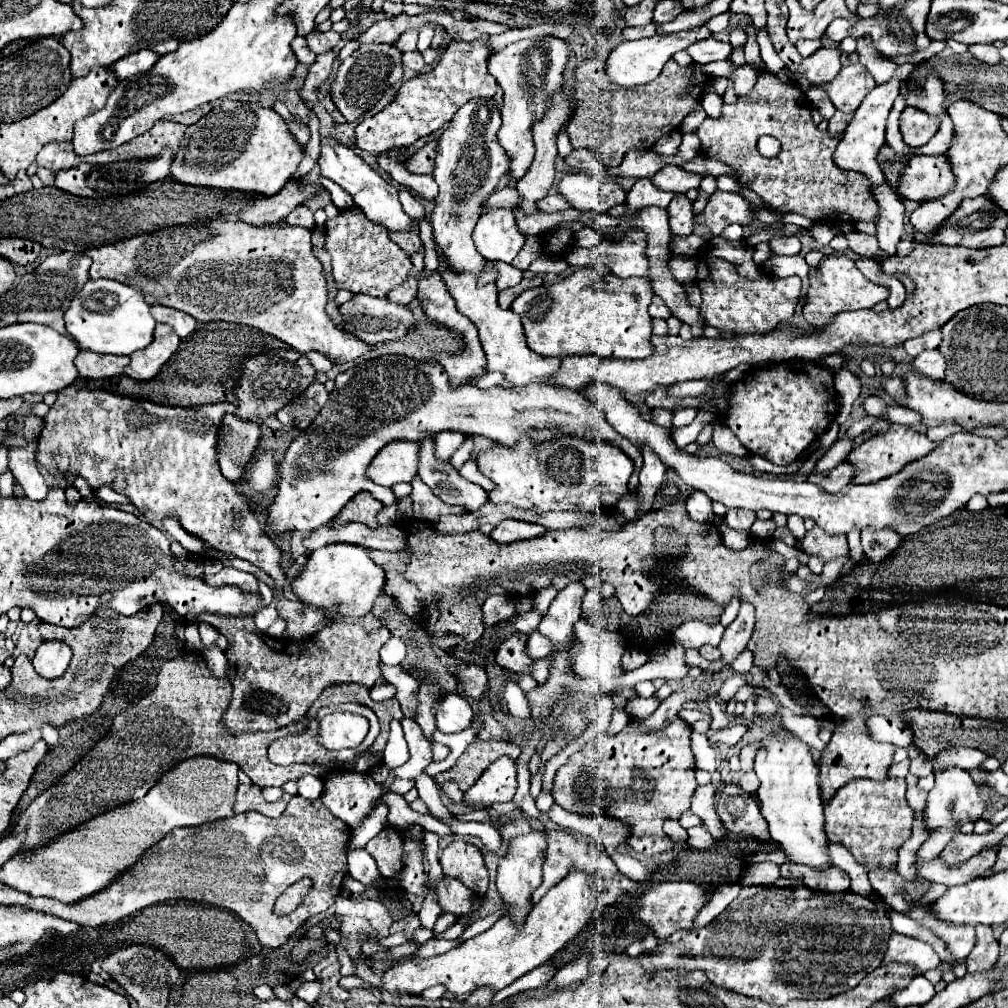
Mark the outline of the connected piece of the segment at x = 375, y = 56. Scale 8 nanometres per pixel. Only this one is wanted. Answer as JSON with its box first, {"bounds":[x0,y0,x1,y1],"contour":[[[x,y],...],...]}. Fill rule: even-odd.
{"bounds":[331,44,403,122],"contour":[[[361,44],[349,58],[345,58],[331,84],[331,100],[347,122],[355,122],[359,116],[369,112],[385,94],[387,88],[403,80],[401,50],[395,44]]]}

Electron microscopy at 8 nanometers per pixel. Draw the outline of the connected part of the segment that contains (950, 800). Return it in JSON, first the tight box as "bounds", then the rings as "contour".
{"bounds":[925,768,989,830],"contour":[[[943,768],[935,772],[935,786],[927,796],[927,808],[925,808],[925,818],[927,826],[931,830],[939,830],[943,826],[949,826],[951,822],[975,822],[983,810],[987,808],[989,798],[983,798],[979,794],[979,788],[975,786],[971,774],[963,768]]]}

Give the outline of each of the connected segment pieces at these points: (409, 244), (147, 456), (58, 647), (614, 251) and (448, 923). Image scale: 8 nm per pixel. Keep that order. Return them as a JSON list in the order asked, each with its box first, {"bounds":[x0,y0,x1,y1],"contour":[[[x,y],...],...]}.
[{"bounds":[391,218,421,254],"contour":[[[413,218],[411,220],[411,226],[415,228],[409,228],[409,232],[391,232],[391,240],[395,240],[407,254],[413,254],[421,248],[421,240],[419,240],[419,220]]]},{"bounds":[37,386,287,594],"contour":[[[69,386],[59,392],[57,402],[51,406],[49,414],[43,418],[45,426],[39,434],[39,450],[37,460],[43,464],[53,478],[63,480],[65,474],[81,476],[91,488],[111,486],[115,492],[125,494],[131,502],[149,518],[163,520],[165,516],[173,516],[181,520],[181,526],[207,540],[213,548],[221,552],[235,554],[241,560],[247,560],[267,572],[275,582],[275,592],[283,594],[283,586],[287,584],[285,570],[281,566],[283,552],[277,548],[275,540],[269,538],[255,516],[249,512],[247,500],[233,488],[233,484],[221,474],[215,460],[215,444],[217,444],[217,428],[225,412],[235,412],[237,406],[229,402],[215,402],[207,406],[163,406],[149,400],[127,398],[119,394],[111,394],[105,390],[87,390]]]},{"bounds":[33,642,71,678],"contour":[[[43,642],[33,658],[33,668],[43,678],[59,678],[67,670],[71,648],[65,642]]]},{"bounds":[565,230,649,278],"contour":[[[631,230],[627,236],[611,244],[601,240],[593,248],[573,248],[571,256],[565,256],[569,266],[599,266],[605,264],[619,278],[647,276],[649,274],[649,256],[647,256],[647,234],[643,230]]]},{"bounds":[434,913,457,932],"contour":[[[442,913],[435,923],[434,932],[444,932],[457,922],[457,917],[451,913]]]}]

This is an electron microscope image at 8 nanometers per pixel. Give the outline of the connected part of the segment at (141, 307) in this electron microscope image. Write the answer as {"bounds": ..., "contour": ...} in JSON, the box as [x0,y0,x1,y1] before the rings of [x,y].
{"bounds":[65,278,155,354],"contour":[[[99,278],[87,280],[87,284],[77,292],[65,312],[65,324],[71,338],[81,350],[91,350],[97,354],[133,354],[151,344],[155,320],[149,312],[149,304],[143,294],[133,286]]]}

